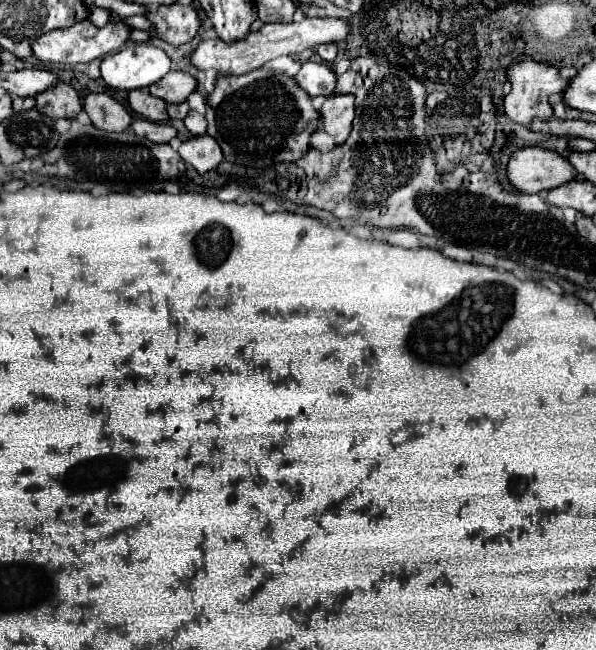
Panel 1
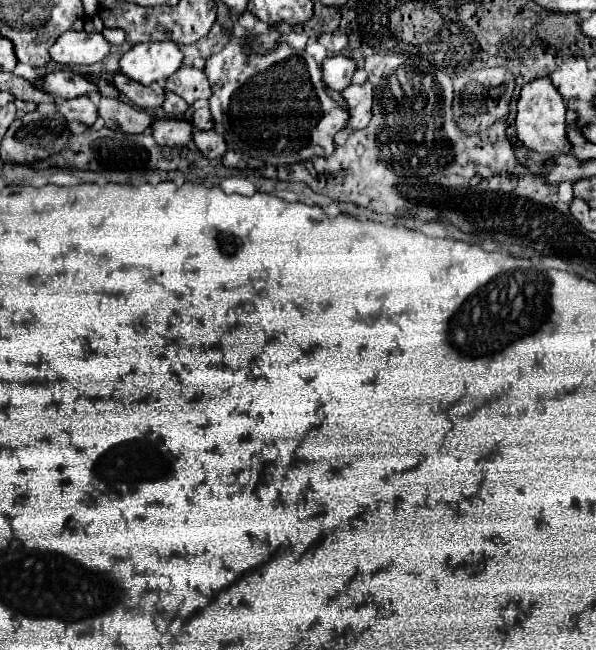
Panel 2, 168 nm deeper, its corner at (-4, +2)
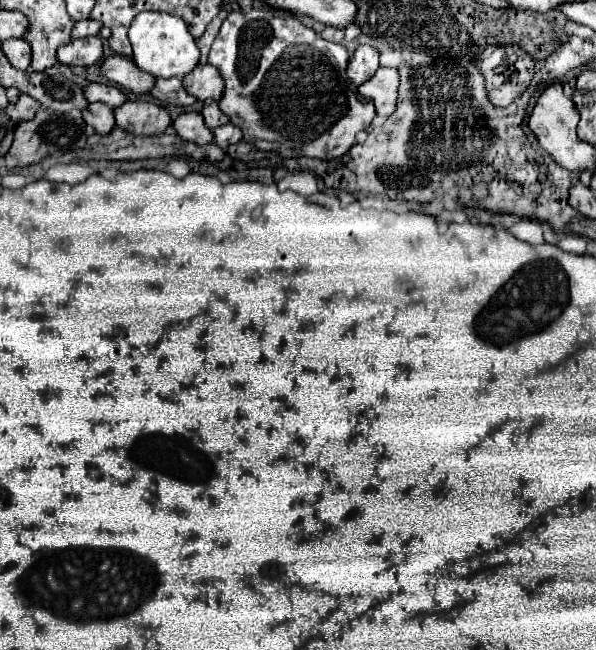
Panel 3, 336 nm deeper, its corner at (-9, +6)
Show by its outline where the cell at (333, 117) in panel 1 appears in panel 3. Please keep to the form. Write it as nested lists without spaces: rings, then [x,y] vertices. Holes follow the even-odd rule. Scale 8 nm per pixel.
[[[380,67],[372,79],[368,79],[358,93],[374,103],[376,115],[392,115],[396,109],[398,71],[394,67]]]

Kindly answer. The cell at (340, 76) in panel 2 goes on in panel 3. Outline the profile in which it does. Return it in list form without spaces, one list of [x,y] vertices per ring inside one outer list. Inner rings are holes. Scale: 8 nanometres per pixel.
[[[360,45],[360,47],[356,47],[356,51],[352,53],[352,57],[348,61],[346,77],[354,85],[362,85],[376,73],[376,69],[378,69],[378,51],[370,45]]]

